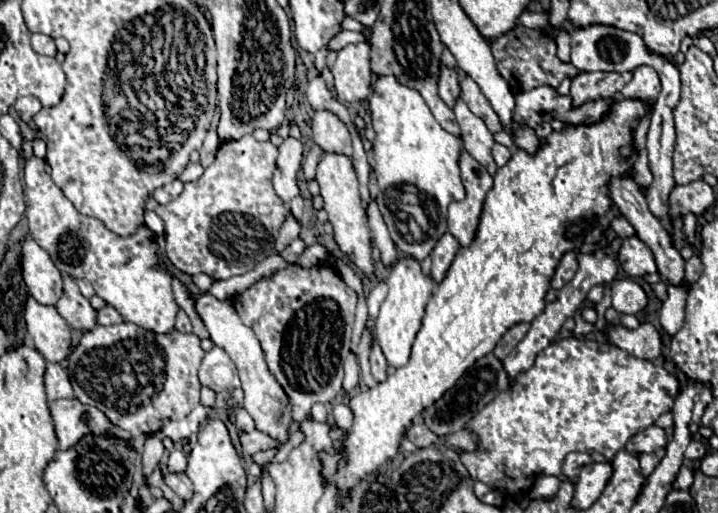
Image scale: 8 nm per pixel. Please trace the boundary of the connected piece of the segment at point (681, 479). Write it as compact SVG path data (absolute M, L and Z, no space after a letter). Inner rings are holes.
M681 466L679 476L675 478L673 488L675 488L675 490L687 490L687 488L691 488L691 484L693 484L693 472L691 472L687 466Z

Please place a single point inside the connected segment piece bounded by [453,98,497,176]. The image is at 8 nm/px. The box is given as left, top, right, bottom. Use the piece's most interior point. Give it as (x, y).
(477, 140)

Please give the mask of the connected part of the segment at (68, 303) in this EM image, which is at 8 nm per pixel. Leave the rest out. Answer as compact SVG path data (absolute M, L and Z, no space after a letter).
M63 274L65 292L61 300L57 302L57 312L65 318L65 322L79 332L89 332L97 326L97 310L89 304L89 300L79 292L75 280L67 274Z

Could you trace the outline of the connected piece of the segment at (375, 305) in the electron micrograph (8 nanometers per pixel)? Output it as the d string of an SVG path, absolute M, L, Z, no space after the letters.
M381 280L381 282L377 282L375 286L373 286L373 290L371 290L371 294L369 294L369 298L367 298L367 308L369 308L369 316L367 316L367 328L371 330L371 328L375 328L375 318L377 318L377 314L379 314L379 306L381 306L381 302L385 300L385 296L387 296L387 284L385 284L385 280Z

